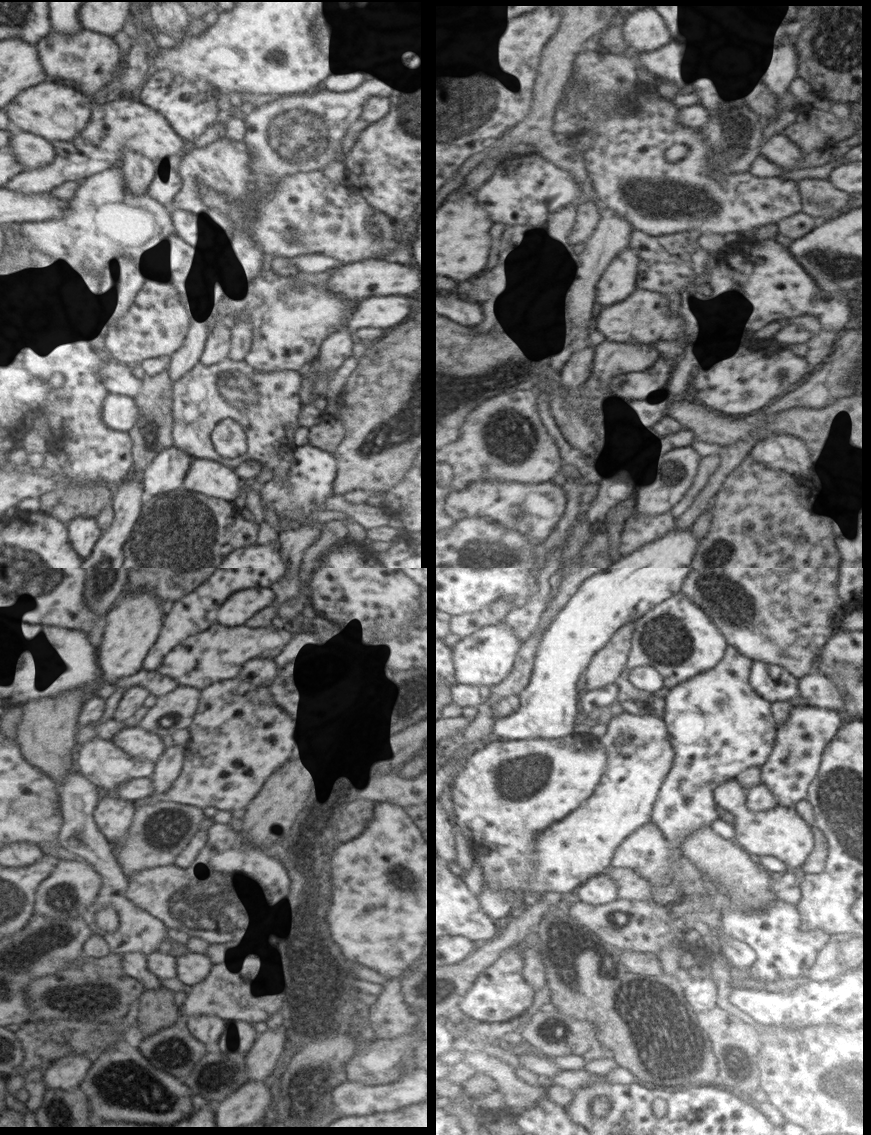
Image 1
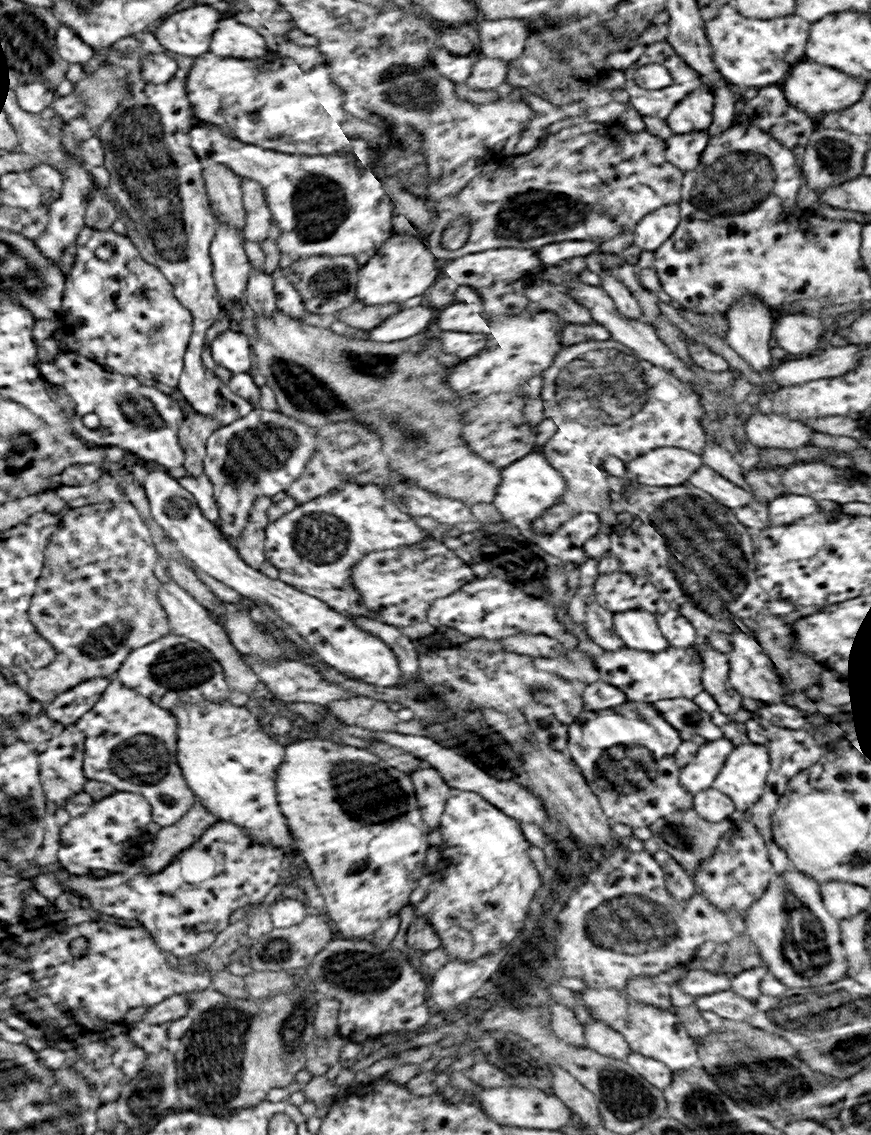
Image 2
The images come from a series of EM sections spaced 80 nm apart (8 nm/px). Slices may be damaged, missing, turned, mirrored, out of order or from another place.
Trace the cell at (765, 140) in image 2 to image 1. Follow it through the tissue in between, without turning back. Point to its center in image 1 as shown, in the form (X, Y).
(105, 219)

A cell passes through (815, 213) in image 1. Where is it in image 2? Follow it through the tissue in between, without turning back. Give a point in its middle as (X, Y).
(31, 223)

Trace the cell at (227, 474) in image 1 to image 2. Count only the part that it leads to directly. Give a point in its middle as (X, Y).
(668, 467)

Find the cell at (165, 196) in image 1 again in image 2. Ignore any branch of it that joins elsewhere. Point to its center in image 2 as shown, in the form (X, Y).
(685, 150)

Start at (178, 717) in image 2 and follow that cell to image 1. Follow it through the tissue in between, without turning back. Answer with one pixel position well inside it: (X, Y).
(638, 753)

